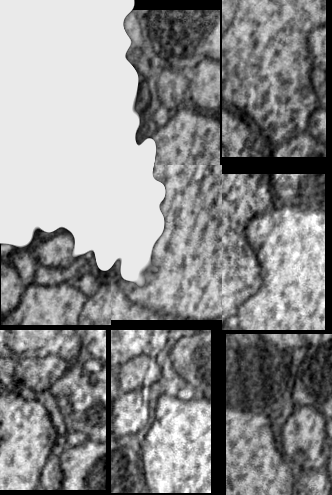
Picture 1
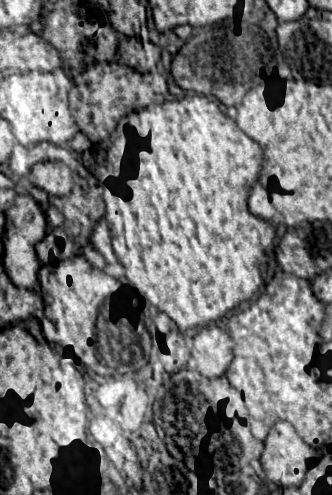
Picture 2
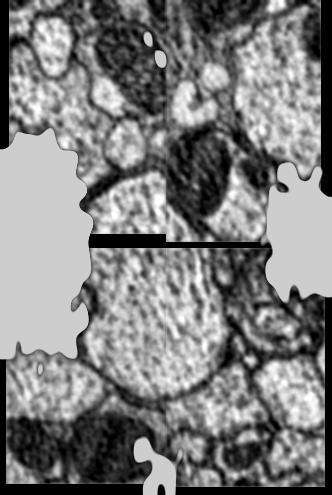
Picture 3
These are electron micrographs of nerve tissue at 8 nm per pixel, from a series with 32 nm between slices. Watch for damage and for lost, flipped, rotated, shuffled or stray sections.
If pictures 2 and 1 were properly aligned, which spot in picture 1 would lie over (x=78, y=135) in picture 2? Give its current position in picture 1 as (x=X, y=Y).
(x=86, y=290)

